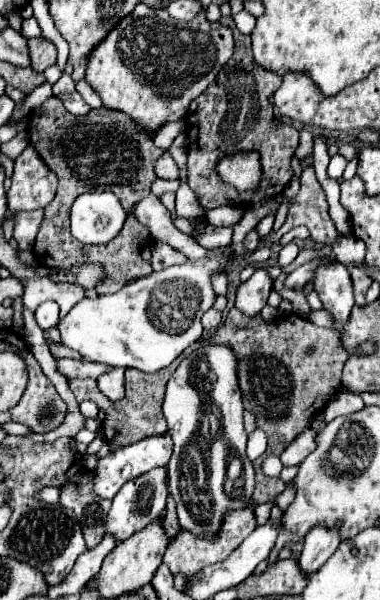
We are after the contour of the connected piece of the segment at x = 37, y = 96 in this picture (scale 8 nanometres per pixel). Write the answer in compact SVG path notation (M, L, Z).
M46 82L26 95L23 101L23 107L27 112L32 112L34 109L40 107L42 103L52 95L52 85Z

